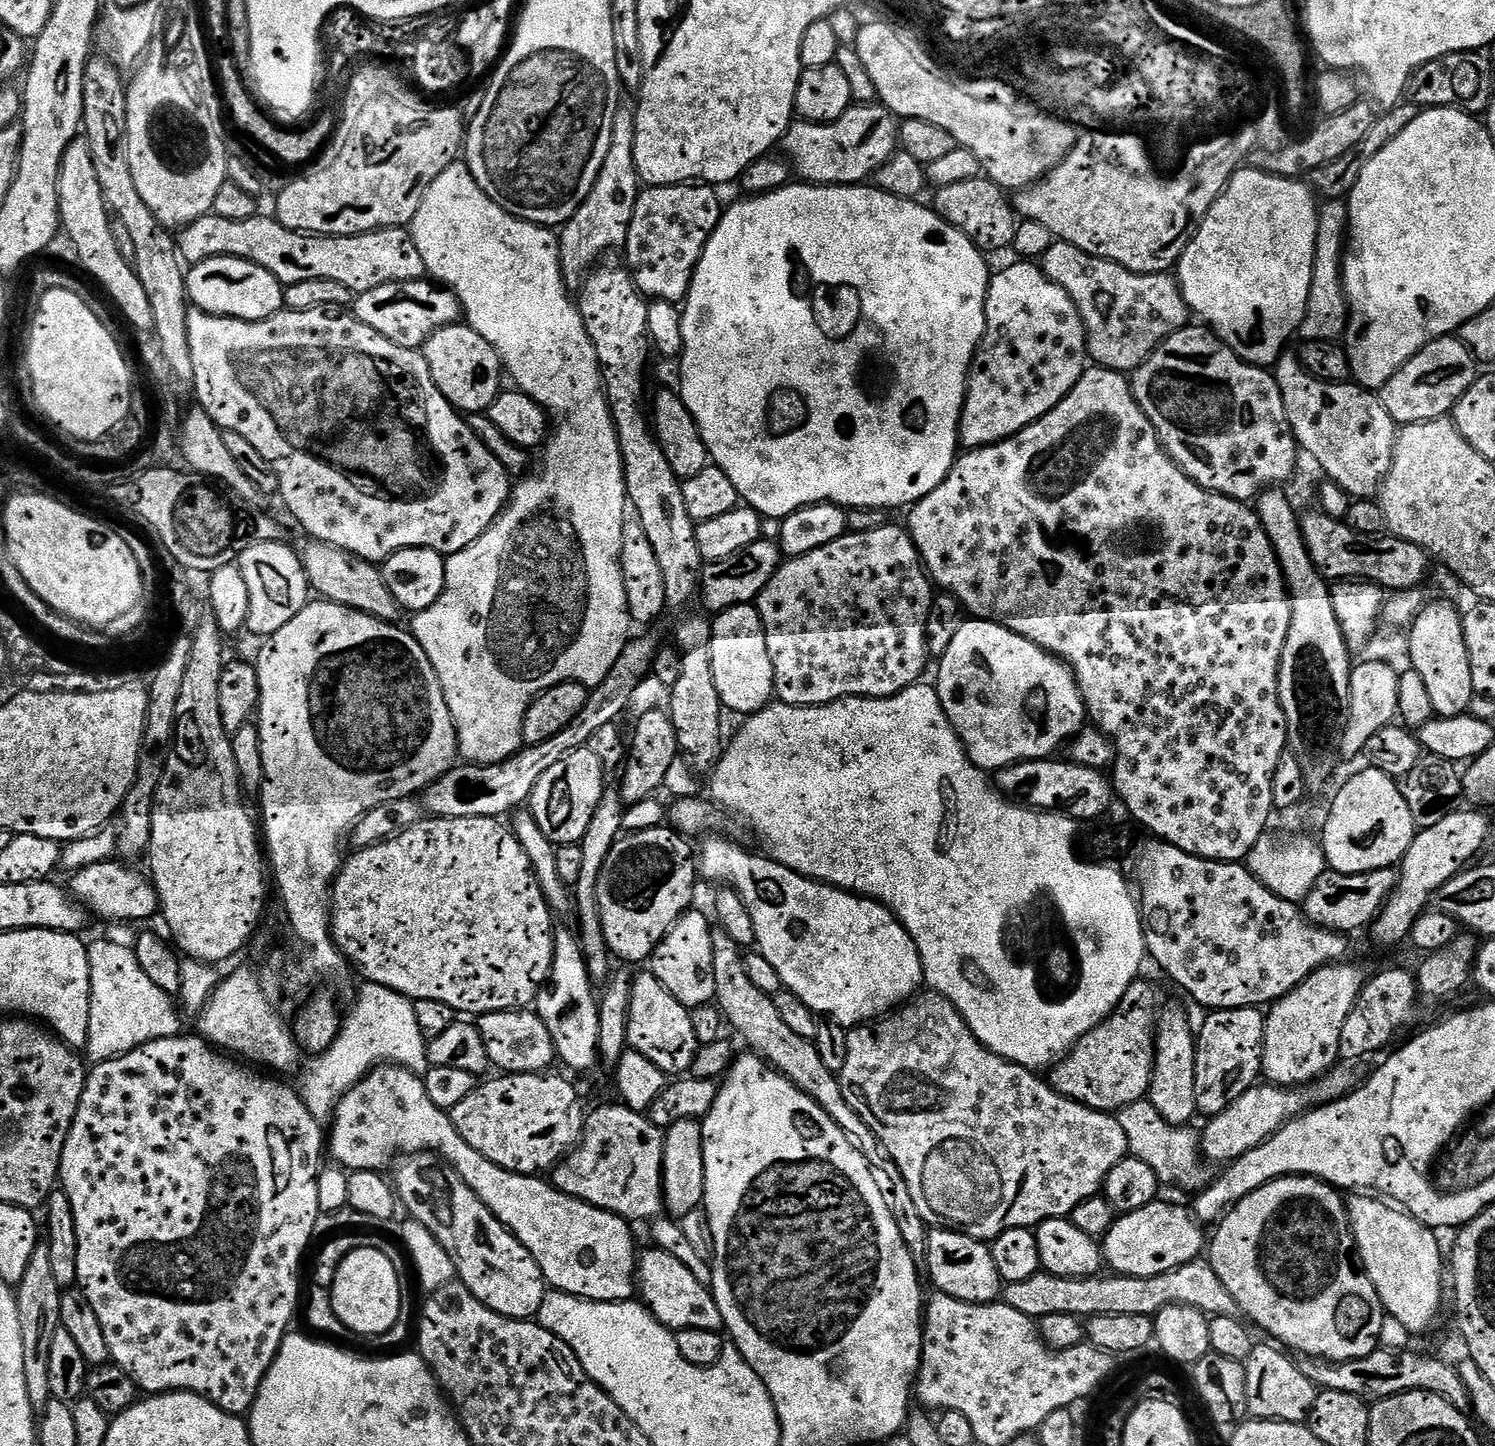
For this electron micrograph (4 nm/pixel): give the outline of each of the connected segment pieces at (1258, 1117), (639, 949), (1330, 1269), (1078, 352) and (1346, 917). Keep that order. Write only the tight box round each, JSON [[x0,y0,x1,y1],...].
[[1202,1062,1365,1162],[598,826,698,964],[1210,1176,1386,1364],[960,262,1089,449],[1302,867,1398,934]]

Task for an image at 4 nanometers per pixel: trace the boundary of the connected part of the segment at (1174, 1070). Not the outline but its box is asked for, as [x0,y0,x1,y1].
[1147,1007,1198,1126]

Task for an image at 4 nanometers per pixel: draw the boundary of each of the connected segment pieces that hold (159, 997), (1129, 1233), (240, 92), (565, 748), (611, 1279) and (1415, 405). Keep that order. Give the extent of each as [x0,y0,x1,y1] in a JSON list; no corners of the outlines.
[[86,938,181,1065],[1102,1202,1206,1278],[218,62,334,166],[422,636,658,820],[326,1064,638,1304],[1378,335,1478,425]]

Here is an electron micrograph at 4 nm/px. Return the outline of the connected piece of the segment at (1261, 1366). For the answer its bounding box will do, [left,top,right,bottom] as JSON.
[1244,1343,1318,1424]

